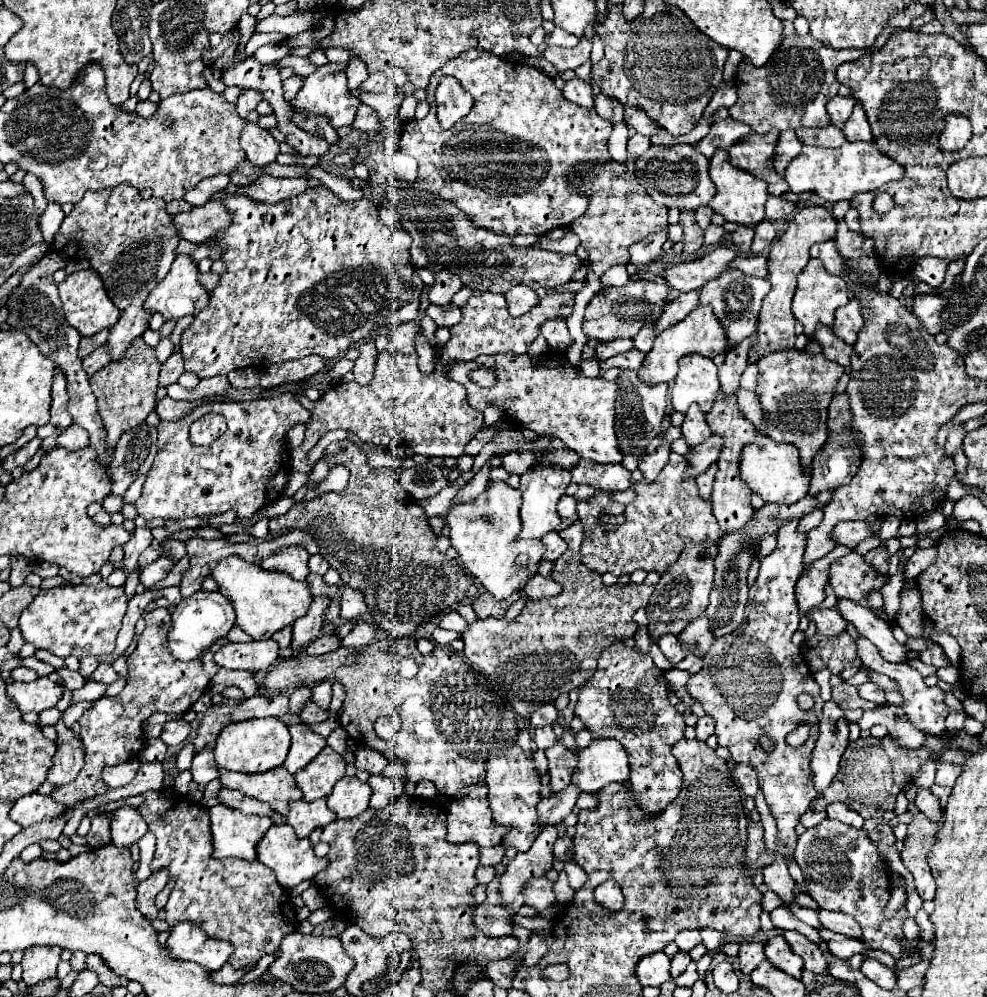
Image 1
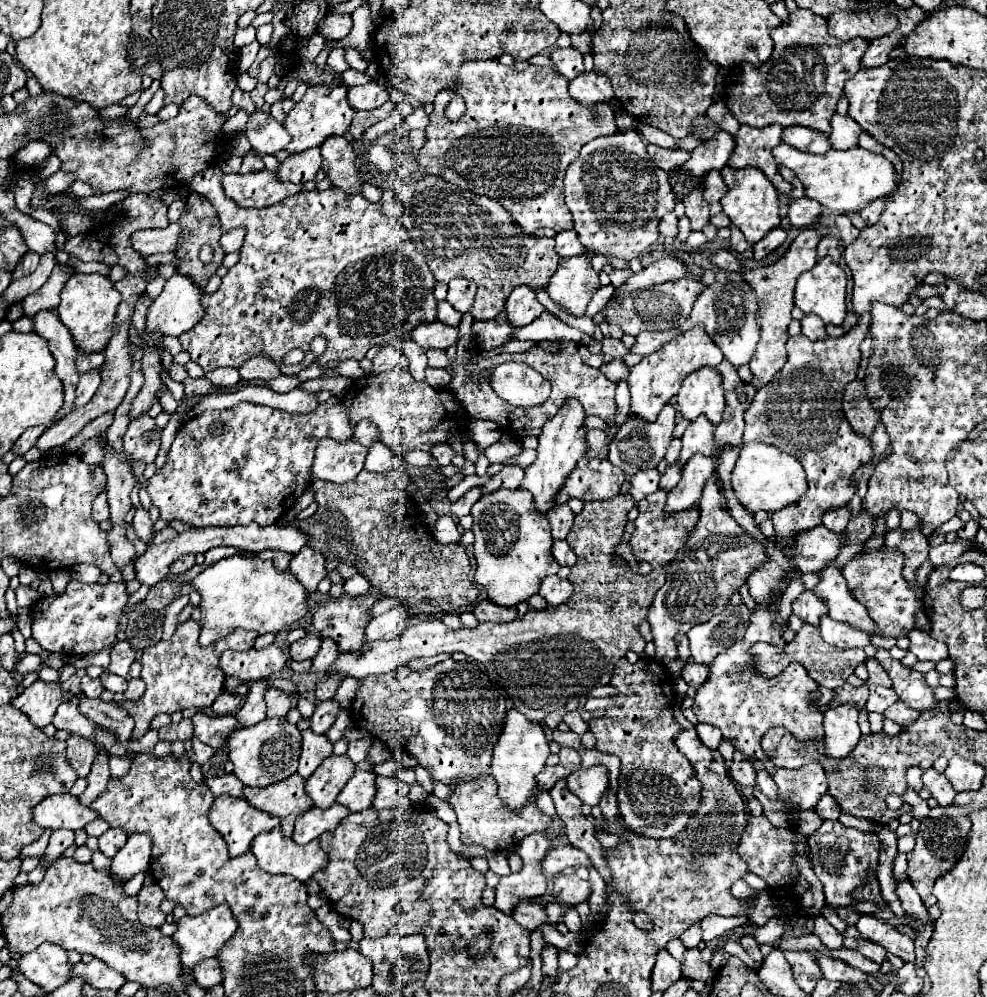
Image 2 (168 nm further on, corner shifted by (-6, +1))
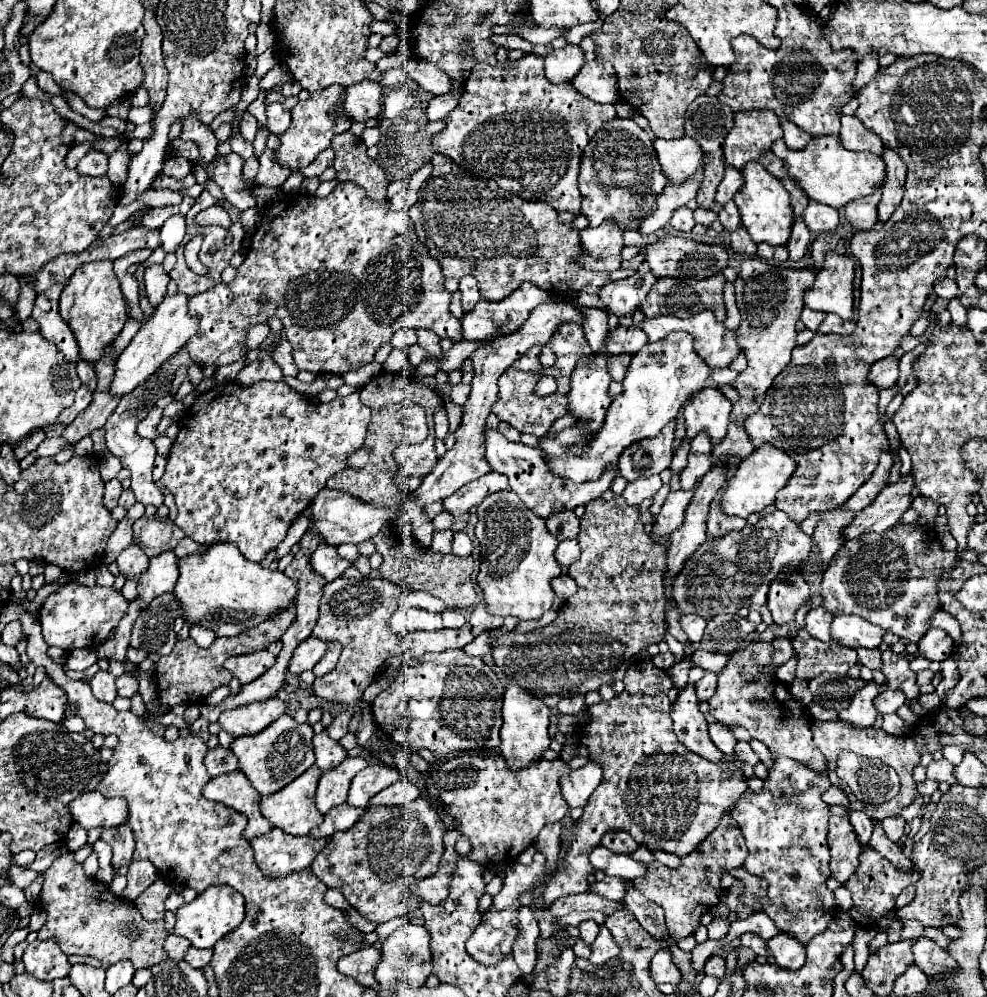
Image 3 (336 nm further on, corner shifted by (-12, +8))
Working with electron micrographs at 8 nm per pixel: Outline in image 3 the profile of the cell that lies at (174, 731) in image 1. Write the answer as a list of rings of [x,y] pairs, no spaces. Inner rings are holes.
[[[268,699],[264,703],[250,703],[244,707],[236,707],[230,711],[224,711],[220,715],[220,725],[224,731],[228,731],[234,737],[242,735],[256,735],[264,731],[278,715],[286,713],[286,703],[282,699]]]

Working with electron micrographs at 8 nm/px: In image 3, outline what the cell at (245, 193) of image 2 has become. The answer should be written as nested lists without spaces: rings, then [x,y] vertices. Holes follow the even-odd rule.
[[[228,153],[224,157],[218,157],[216,167],[210,177],[218,187],[222,187],[228,203],[238,207],[240,211],[254,207],[254,197],[250,195],[248,185],[242,181],[242,157],[240,155]]]

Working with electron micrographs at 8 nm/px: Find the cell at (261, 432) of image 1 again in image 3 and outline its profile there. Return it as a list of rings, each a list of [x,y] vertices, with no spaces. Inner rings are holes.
[[[226,381],[226,383],[218,383],[214,385],[210,391],[204,391],[196,397],[196,401],[186,409],[186,413],[182,415],[182,419],[178,421],[178,427],[180,427],[180,433],[170,449],[170,455],[168,455],[168,465],[166,465],[166,473],[162,475],[162,483],[172,491],[174,499],[176,499],[176,509],[178,509],[178,515],[174,519],[174,523],[190,537],[194,539],[196,543],[200,545],[212,545],[212,543],[232,543],[240,549],[240,553],[248,559],[248,561],[254,561],[254,563],[260,563],[270,551],[274,551],[280,541],[286,537],[288,529],[292,527],[294,519],[306,509],[310,507],[310,503],[314,501],[314,497],[326,487],[326,481],[342,471],[348,463],[348,455],[358,451],[362,445],[364,445],[364,435],[366,435],[366,427],[368,427],[368,421],[370,421],[370,409],[366,405],[360,403],[360,397],[358,393],[352,393],[348,397],[338,397],[336,401],[330,401],[330,403],[316,403],[316,401],[310,401],[306,395],[298,393],[296,389],[288,387],[284,381],[258,381],[250,387],[242,387],[238,385],[236,381]]]

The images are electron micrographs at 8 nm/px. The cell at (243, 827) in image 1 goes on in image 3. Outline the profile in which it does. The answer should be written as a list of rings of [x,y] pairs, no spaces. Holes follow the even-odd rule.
[[[232,771],[210,779],[204,785],[202,795],[206,799],[224,803],[226,807],[232,807],[238,813],[244,813],[248,817],[248,827],[244,829],[246,839],[254,839],[270,833],[272,827],[270,823],[266,823],[266,819],[262,819],[260,813],[262,795],[252,787],[252,783],[246,779],[242,771]]]

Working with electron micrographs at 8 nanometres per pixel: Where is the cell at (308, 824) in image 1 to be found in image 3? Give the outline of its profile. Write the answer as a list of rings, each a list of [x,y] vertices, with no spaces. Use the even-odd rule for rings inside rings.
[[[348,803],[334,807],[330,813],[324,815],[324,823],[318,825],[316,831],[310,831],[310,835],[314,839],[326,839],[330,835],[334,835],[336,831],[348,831],[356,825],[356,821],[364,815],[364,809],[356,809],[350,807]]]

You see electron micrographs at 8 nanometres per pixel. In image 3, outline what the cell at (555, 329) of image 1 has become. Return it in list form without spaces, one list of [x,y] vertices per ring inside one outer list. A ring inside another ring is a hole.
[[[616,355],[610,359],[610,375],[614,381],[622,381],[626,371],[628,371],[628,365],[630,365],[630,359],[632,355]]]

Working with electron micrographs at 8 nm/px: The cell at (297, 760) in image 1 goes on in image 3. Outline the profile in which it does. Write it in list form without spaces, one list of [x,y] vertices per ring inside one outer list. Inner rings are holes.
[[[326,731],[314,735],[314,751],[316,751],[316,767],[322,771],[330,771],[338,767],[346,759],[346,749],[328,737]]]

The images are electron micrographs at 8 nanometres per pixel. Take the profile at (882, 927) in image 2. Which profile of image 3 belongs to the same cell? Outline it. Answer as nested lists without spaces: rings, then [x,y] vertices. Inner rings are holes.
[[[922,937],[920,941],[914,943],[914,959],[916,959],[916,965],[926,971],[926,975],[930,977],[936,977],[944,971],[954,971],[958,969],[956,961],[948,957],[946,949],[944,947],[938,947],[934,941]]]

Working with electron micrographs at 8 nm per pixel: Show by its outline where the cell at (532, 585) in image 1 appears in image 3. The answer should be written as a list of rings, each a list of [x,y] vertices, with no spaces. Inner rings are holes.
[[[560,575],[558,579],[554,579],[552,589],[562,601],[566,601],[576,593],[576,583],[574,583],[574,579],[570,575]]]

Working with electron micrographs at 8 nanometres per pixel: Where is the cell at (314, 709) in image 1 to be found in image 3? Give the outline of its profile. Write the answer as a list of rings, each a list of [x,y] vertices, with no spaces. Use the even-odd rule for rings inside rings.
[[[350,711],[338,713],[338,715],[332,719],[330,727],[326,729],[328,735],[330,735],[334,741],[340,741],[340,739],[348,733],[348,723],[350,723],[350,719],[352,719],[352,713],[350,713]]]

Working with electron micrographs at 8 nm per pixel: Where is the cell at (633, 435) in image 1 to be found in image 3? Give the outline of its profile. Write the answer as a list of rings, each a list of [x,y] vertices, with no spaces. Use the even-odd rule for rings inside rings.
[[[668,423],[658,433],[656,439],[650,439],[650,441],[646,439],[642,443],[630,445],[630,449],[622,453],[622,459],[618,465],[620,475],[626,481],[636,481],[668,469],[672,463],[674,429],[676,429],[676,423]]]

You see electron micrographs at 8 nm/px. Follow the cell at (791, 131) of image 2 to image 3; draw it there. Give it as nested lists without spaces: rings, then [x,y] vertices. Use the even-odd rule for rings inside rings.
[[[780,119],[782,129],[784,129],[784,143],[788,149],[792,151],[800,151],[806,147],[806,143],[810,141],[810,135],[806,135],[806,131],[794,127],[794,123],[790,123],[788,119]]]

